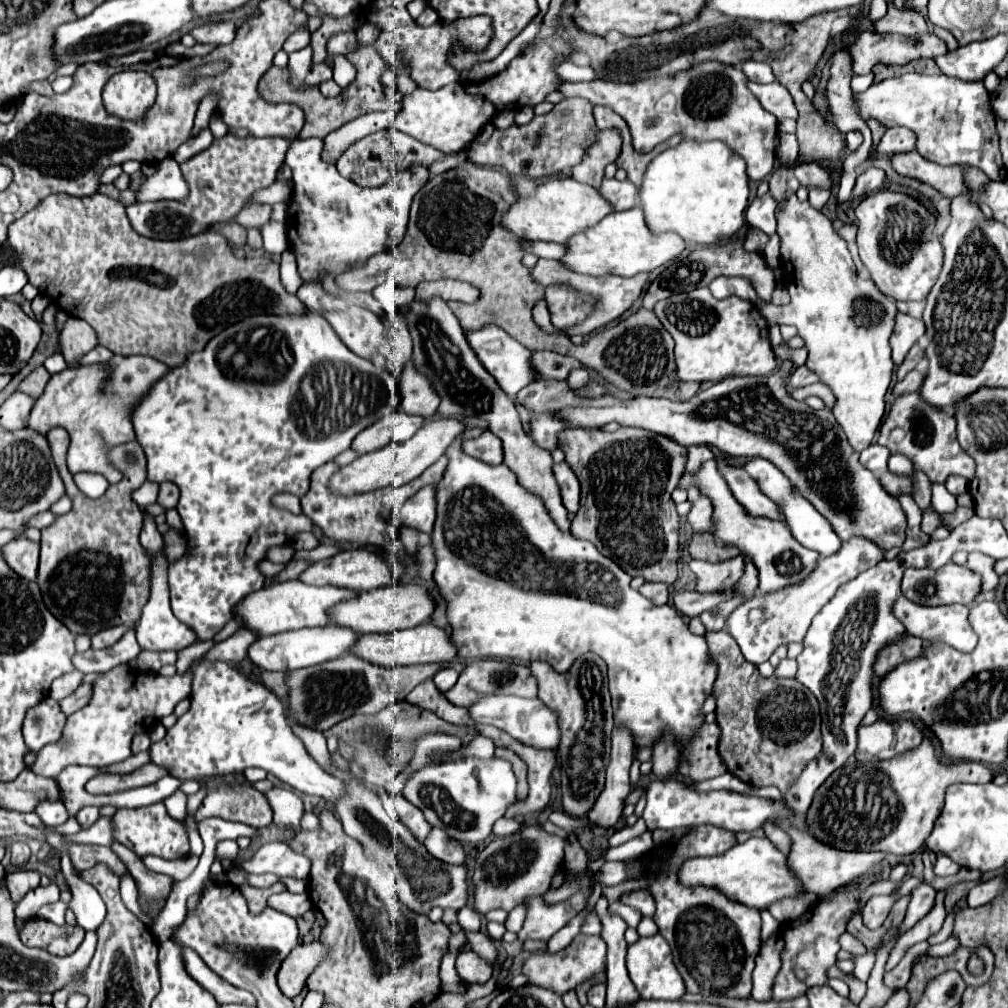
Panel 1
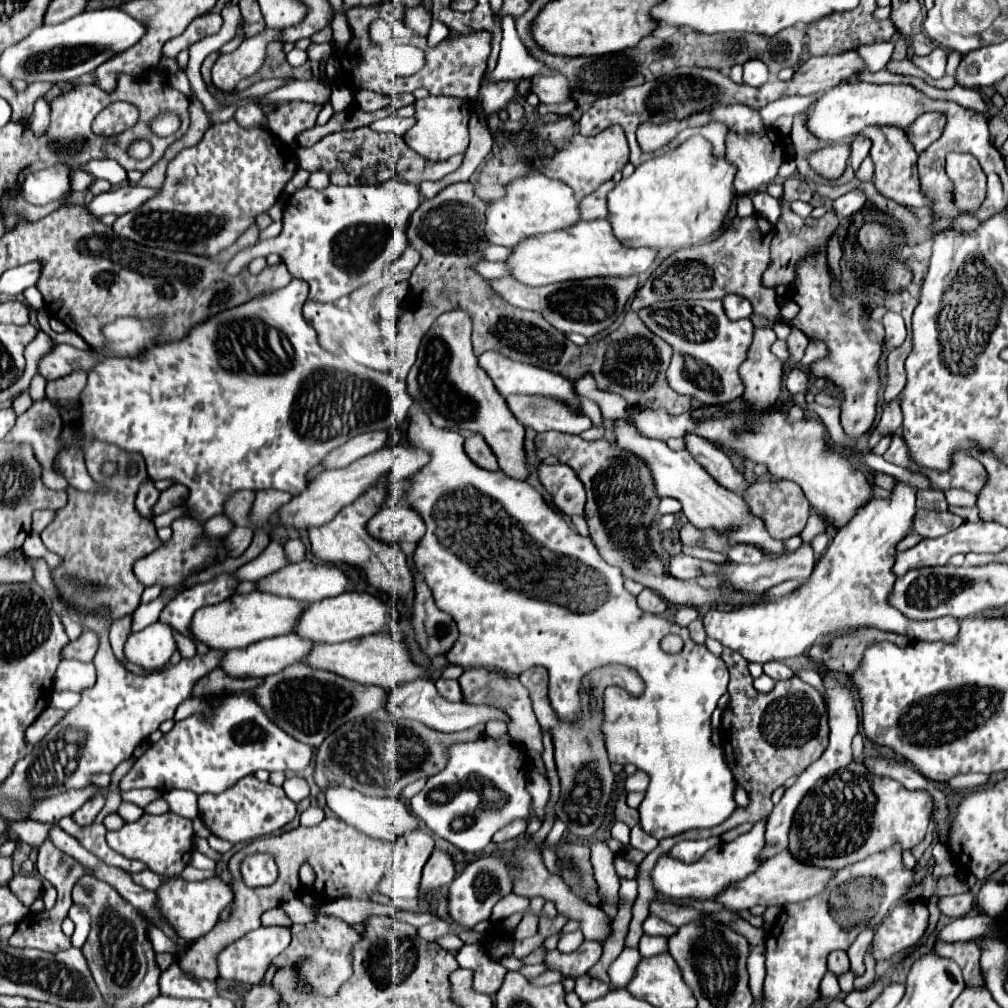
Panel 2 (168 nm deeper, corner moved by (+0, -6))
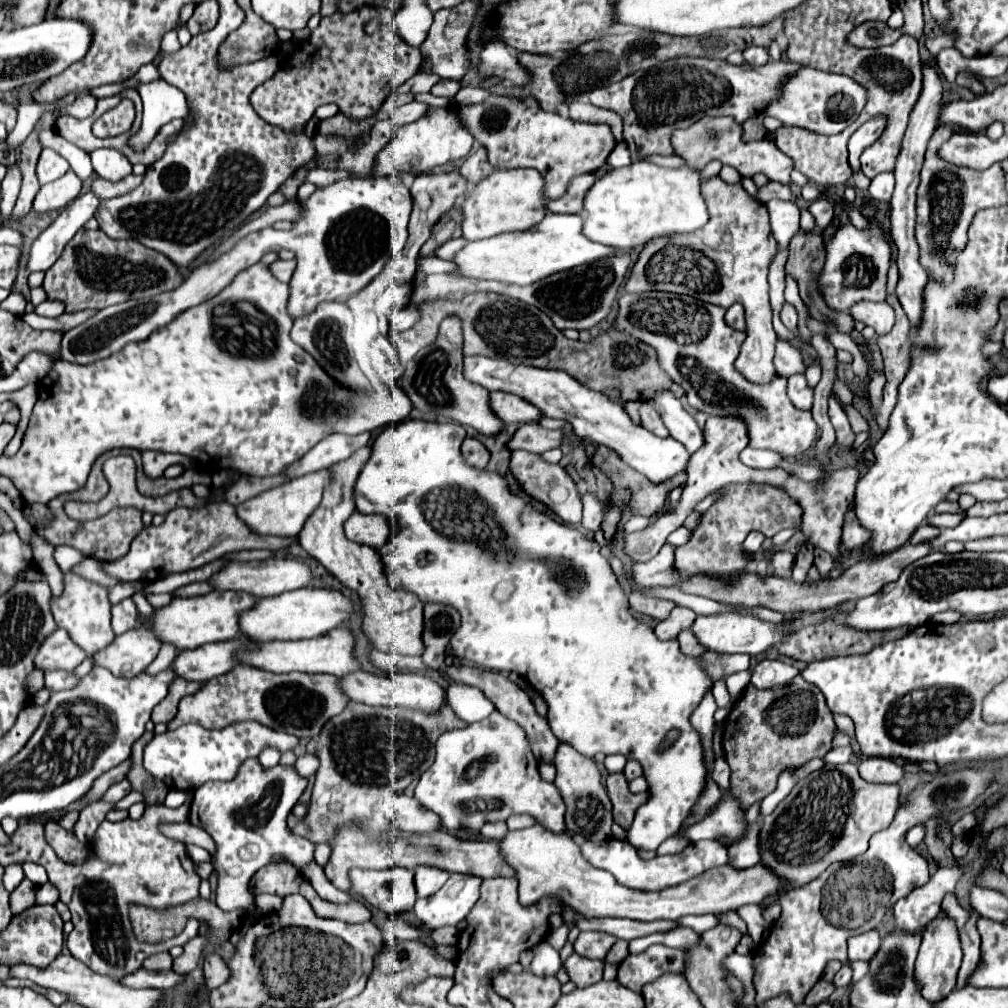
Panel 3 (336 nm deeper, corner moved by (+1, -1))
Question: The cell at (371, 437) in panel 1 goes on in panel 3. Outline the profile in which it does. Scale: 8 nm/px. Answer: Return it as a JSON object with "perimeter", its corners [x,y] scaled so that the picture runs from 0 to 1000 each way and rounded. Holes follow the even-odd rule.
{"perimeter":[[[328,431],[326,435],[320,435],[314,442],[311,442],[311,446],[307,446],[307,450],[303,450],[299,454],[299,458],[293,458],[283,470],[287,474],[295,474],[295,472],[303,472],[307,468],[314,468],[318,464],[326,464],[334,458],[344,456],[352,446],[360,444],[366,440],[368,431],[354,431],[354,433],[340,433],[340,431]]]}

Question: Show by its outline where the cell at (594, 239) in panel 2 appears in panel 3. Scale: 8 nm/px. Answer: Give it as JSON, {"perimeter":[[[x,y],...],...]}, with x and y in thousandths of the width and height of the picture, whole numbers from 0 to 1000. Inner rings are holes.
{"perimeter":[[[545,212],[541,220],[535,220],[525,228],[503,230],[483,238],[465,240],[457,250],[453,250],[449,260],[453,260],[455,270],[461,274],[523,284],[547,272],[566,268],[576,262],[586,262],[610,252],[614,252],[614,248],[610,248],[608,244],[580,236],[578,216],[574,216],[572,212]]]}

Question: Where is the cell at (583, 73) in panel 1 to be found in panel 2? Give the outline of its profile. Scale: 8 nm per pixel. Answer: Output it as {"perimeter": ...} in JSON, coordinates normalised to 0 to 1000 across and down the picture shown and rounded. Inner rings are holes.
{"perimeter":[[[500,17],[498,19],[496,59],[490,70],[486,70],[486,74],[480,74],[480,78],[484,76],[486,80],[514,80],[514,78],[522,78],[538,70],[542,70],[542,66],[530,57],[526,57],[520,43],[514,39],[510,31],[510,19]]]}

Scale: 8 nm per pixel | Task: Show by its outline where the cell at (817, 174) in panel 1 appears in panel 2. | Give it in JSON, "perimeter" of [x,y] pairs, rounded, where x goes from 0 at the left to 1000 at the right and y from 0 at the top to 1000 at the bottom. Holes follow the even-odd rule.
{"perimeter":[[[784,176],[778,180],[778,191],[774,195],[774,201],[786,201],[786,199],[804,199],[806,197],[806,186],[794,178]]]}

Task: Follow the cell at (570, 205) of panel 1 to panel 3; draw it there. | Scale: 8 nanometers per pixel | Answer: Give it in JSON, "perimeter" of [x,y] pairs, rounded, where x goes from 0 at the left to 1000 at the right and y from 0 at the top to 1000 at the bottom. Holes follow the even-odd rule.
{"perimeter":[[[511,167],[511,169],[491,169],[487,175],[479,177],[469,192],[459,202],[459,236],[479,238],[499,230],[525,228],[539,218],[543,212],[543,196],[539,192],[541,179],[529,167]]]}

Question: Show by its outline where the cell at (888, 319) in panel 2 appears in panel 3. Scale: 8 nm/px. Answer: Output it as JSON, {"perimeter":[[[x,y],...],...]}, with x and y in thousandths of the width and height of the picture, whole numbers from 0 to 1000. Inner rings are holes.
{"perimeter":[[[850,300],[850,304],[842,306],[846,317],[858,319],[858,323],[868,325],[872,333],[882,331],[888,323],[888,310],[880,300]]]}

